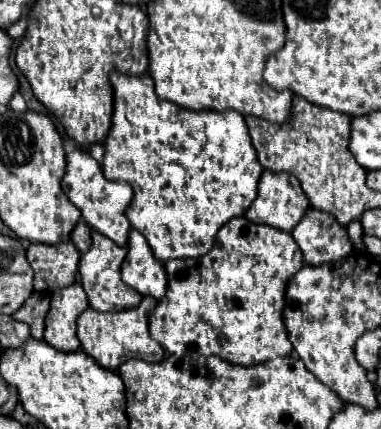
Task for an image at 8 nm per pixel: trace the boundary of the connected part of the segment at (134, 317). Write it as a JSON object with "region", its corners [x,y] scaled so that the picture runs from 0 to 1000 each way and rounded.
{"region":[[[375,692],[375,702],[349,716],[349,720],[323,720],[323,725],[291,725],[291,730],[265,730],[249,720],[223,720],[207,739],[202,739],[202,790],[213,795],[213,814],[249,832],[249,841],[260,851],[270,851],[276,860],[302,865],[323,841],[360,832],[375,837],[386,846],[417,846],[433,837],[428,809],[396,790],[396,781],[386,776],[386,720],[396,720],[396,711],[407,711],[402,692]]]}

